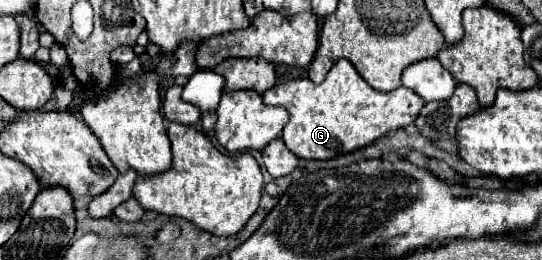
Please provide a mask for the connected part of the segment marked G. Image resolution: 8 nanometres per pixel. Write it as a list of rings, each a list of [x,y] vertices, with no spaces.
[[[340,58],[322,84],[314,84],[308,78],[282,82],[270,88],[270,92],[264,92],[264,104],[284,106],[288,110],[290,122],[282,130],[282,140],[290,152],[308,160],[330,160],[412,124],[424,100],[404,86],[392,92],[378,92],[366,84],[346,58]]]

